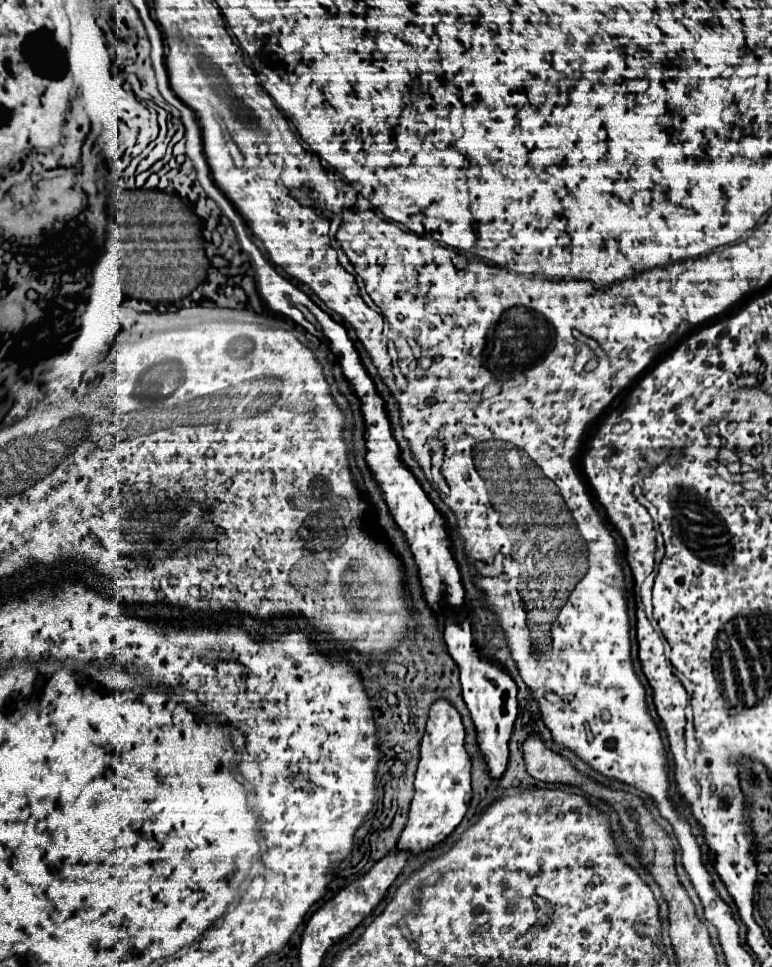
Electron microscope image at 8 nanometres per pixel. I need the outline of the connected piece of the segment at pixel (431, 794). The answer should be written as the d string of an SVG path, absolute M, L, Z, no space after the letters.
M435 700L425 736L421 740L421 760L415 774L415 796L409 810L407 826L397 842L399 850L411 850L415 854L445 840L455 826L463 820L471 800L471 758L465 750L465 730L457 708L451 702Z

